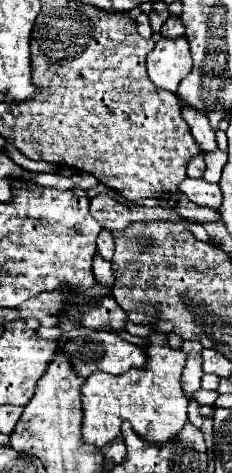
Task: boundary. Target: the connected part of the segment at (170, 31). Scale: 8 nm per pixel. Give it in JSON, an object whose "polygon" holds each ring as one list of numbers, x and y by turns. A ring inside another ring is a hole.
{"polygon":[[171,16,171,18,163,24,163,28,161,28,161,36,165,36,165,38,179,38,179,36,183,36,183,34,185,34,185,28,183,28,179,16]]}

